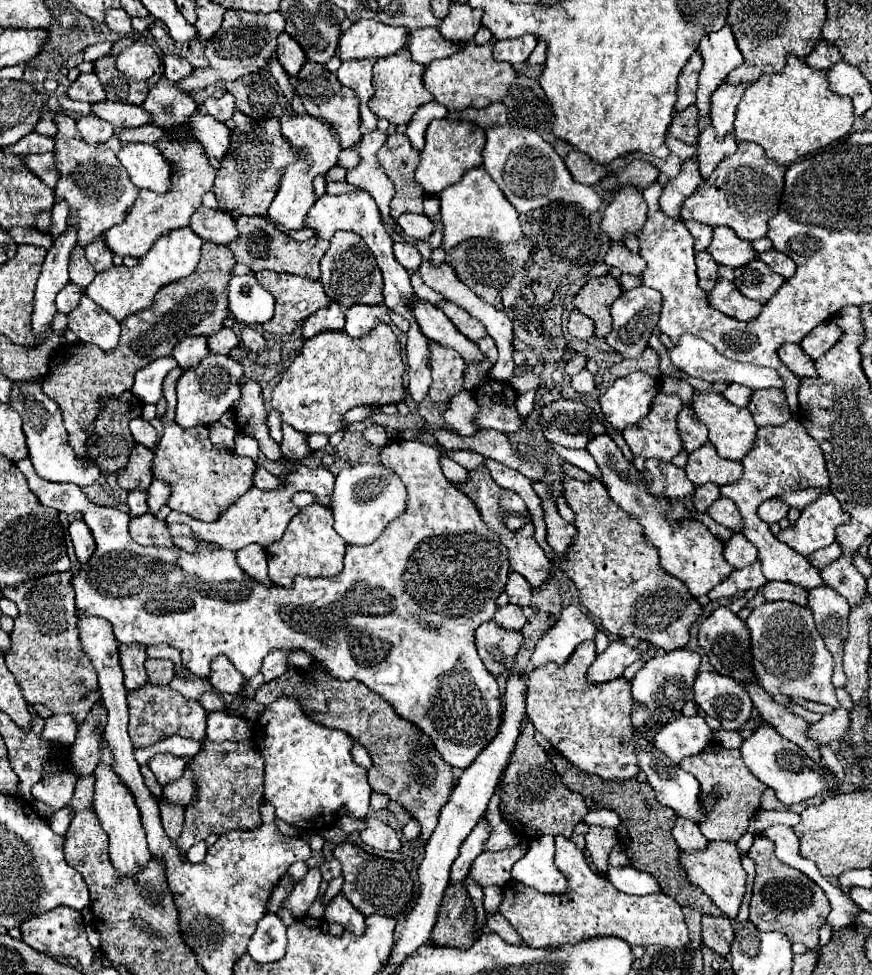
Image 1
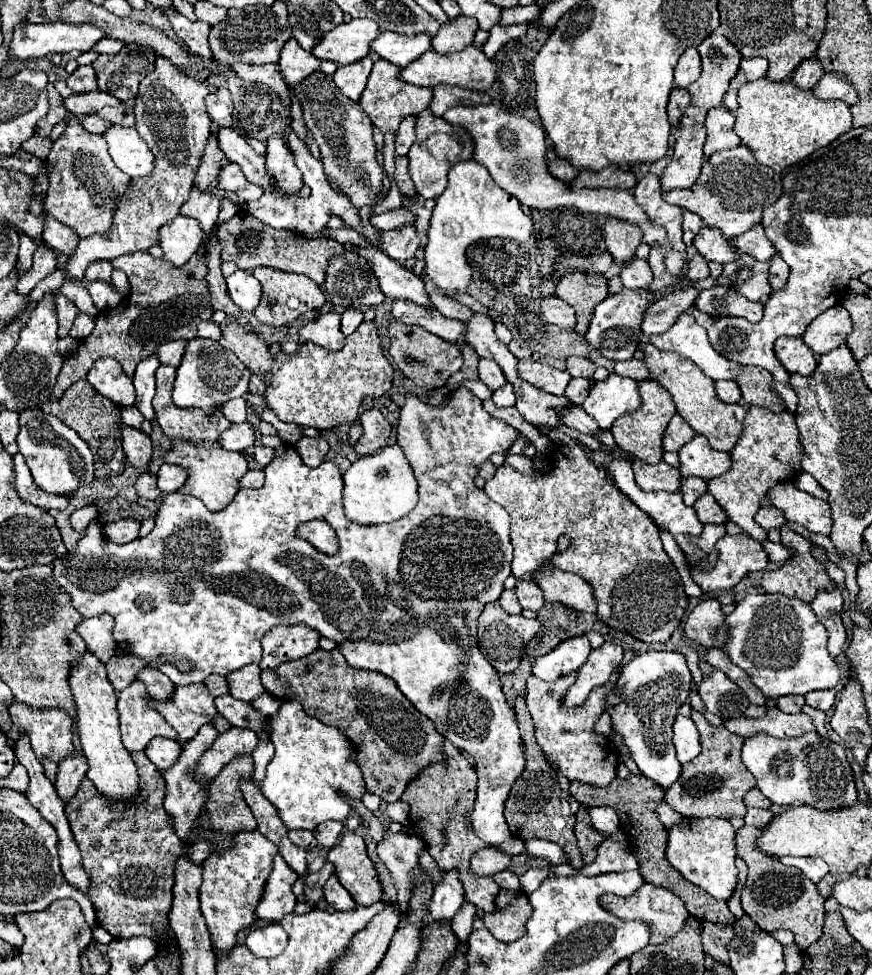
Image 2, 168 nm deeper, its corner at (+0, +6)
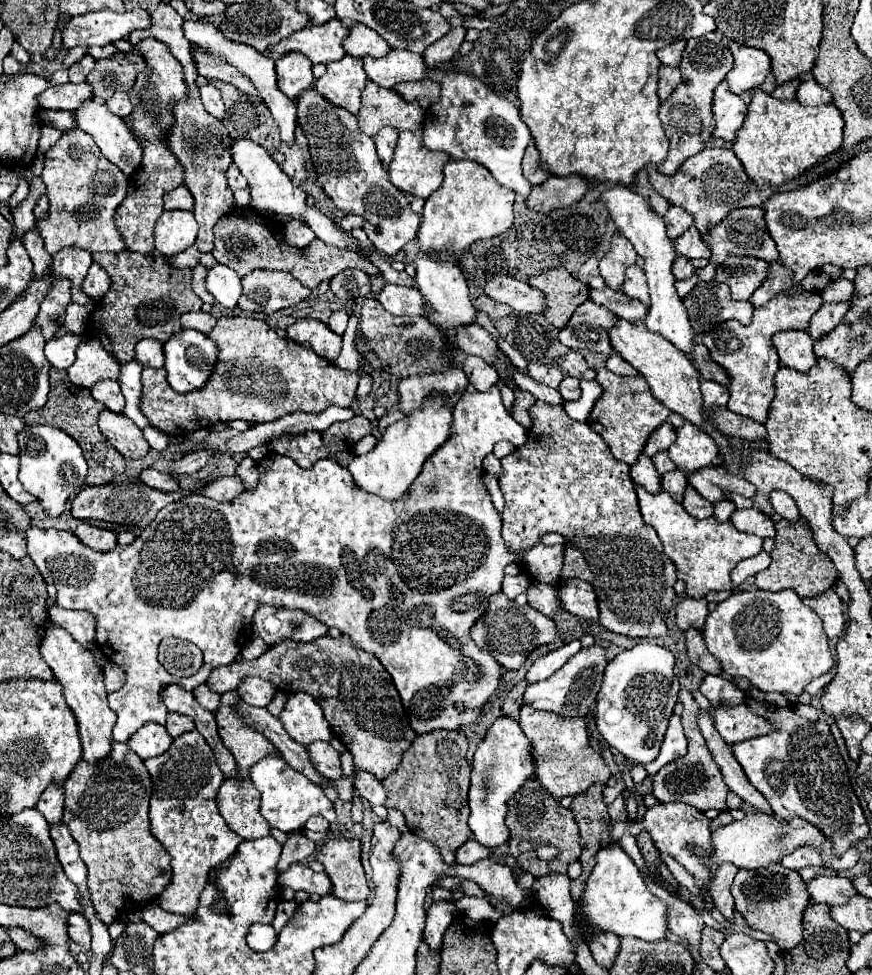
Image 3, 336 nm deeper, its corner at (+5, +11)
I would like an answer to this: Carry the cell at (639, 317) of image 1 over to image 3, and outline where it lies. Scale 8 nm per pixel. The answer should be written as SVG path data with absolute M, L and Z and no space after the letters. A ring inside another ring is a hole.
M588 299L574 311L572 319L560 331L558 339L574 351L590 349L610 355L614 351L610 347L610 329L616 325L616 321L618 317L610 313L610 309L604 309L604 305Z

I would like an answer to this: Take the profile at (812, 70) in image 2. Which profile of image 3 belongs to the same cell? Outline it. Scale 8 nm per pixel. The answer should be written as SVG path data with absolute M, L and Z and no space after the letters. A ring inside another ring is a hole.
M796 77L796 79L792 79L792 81L786 81L786 83L778 85L772 95L778 97L778 99L792 99L792 97L796 97L796 89L798 89L800 81L802 81L802 79Z

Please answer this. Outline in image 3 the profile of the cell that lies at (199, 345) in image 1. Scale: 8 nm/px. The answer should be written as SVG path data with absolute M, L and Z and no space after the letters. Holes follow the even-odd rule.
M142 339L136 345L136 361L144 367L164 367L164 343L156 339Z

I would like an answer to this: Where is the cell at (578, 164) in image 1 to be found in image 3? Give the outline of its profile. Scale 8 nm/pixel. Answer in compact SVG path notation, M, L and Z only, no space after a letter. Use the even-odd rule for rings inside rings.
M530 143L528 149L526 149L526 157L522 161L522 169L524 169L524 175L528 177L528 181L532 185L542 185L550 177L550 173L544 171L542 165L540 165L540 153L538 153L534 143Z

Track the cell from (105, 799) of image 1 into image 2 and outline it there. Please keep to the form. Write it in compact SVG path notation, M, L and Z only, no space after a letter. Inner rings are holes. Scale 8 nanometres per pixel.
M85 652L69 670L69 686L75 700L75 722L81 742L81 750L89 762L87 778L97 786L97 790L107 800L131 800L139 790L139 774L131 760L131 754L125 750L119 734L119 712L117 712L117 694L107 680L105 664L101 664L91 652Z

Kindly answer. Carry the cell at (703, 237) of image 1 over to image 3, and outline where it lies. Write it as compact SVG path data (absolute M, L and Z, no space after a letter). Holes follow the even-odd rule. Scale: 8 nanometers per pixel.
M670 205L668 213L664 215L664 223L666 223L666 229L668 229L668 237L678 239L694 223L694 217L690 213L686 213L686 209Z

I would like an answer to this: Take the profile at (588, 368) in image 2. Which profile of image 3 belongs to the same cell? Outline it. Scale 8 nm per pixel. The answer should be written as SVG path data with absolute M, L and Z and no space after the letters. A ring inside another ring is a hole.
M570 351L570 353L566 353L566 355L562 357L562 367L566 369L568 375L574 375L574 377L578 377L578 379L580 379L580 377L584 375L584 371L588 369L586 359L584 359L578 351Z

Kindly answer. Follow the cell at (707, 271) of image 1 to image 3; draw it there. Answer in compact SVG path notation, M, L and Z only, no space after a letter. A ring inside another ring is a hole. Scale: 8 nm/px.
M682 255L676 257L676 261L674 261L674 265L672 265L672 273L674 273L676 279L686 279L686 277L690 277L694 271L696 271L696 269L694 269L694 265L690 263L688 257L682 257Z

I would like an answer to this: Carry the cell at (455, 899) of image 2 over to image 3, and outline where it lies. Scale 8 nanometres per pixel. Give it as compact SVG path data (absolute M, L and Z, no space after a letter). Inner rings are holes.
M432 901L428 907L426 915L426 929L424 929L424 939L428 941L430 947L438 949L442 945L442 935L444 929L450 925L450 921L456 915L456 905L448 901Z

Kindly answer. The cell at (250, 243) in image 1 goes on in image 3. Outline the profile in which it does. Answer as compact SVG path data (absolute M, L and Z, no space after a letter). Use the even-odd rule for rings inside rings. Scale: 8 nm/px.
M248 207L234 209L226 217L218 219L214 225L214 257L218 263L234 269L240 277L254 269L280 269L292 273L302 285L310 289L314 289L320 281L330 281L330 277L344 269L362 269L368 275L378 273L378 267L368 259L358 257L356 253L346 253L332 245L324 245L320 239L314 239L306 249L290 247L284 241L282 223L272 223L272 219L258 215Z

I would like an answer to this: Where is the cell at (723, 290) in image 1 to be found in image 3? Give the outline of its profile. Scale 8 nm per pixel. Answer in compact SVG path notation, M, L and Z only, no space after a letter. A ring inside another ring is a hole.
M716 281L696 285L684 299L684 305L696 335L710 331L712 325L726 319L738 319L742 325L748 325L754 313L750 301L734 301L730 287Z

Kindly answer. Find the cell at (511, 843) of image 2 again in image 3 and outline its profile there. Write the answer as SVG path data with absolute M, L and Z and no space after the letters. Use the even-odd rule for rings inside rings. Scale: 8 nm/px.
M430 731L418 735L404 753L398 769L382 781L386 789L386 807L404 813L408 829L432 841L448 867L456 865L456 849L472 837L468 827L468 785L470 763L466 759L468 743L462 731Z

